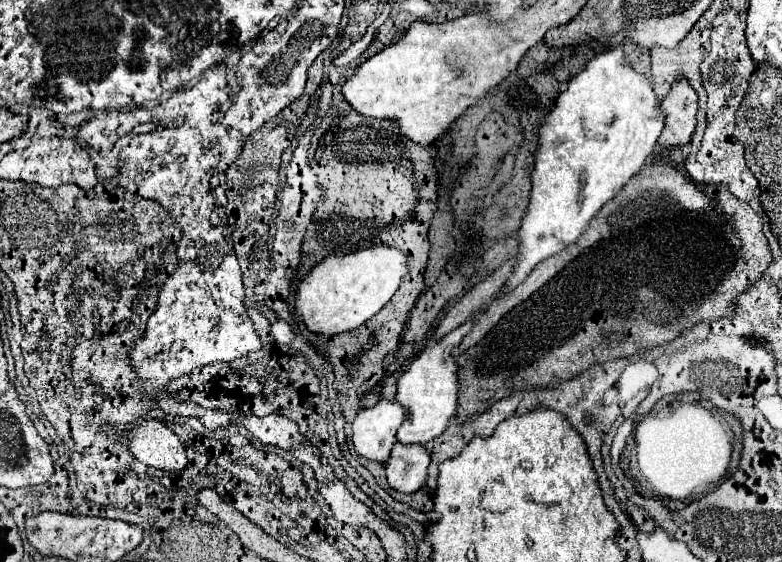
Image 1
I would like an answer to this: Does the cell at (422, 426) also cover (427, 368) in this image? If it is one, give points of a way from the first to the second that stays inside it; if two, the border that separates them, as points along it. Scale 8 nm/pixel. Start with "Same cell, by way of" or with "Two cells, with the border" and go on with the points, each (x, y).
Same cell, by way of (433, 397)

